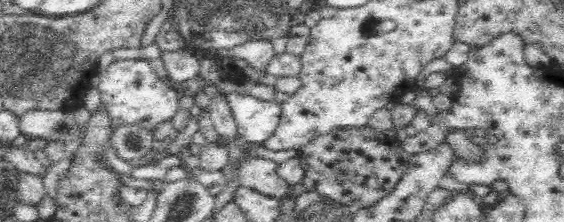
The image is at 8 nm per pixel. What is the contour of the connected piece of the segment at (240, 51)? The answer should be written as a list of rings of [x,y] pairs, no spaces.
[[[255,38],[232,46],[229,50],[218,49],[217,52],[219,56],[241,58],[256,70],[265,71],[270,60],[276,55],[273,41],[267,38]]]

